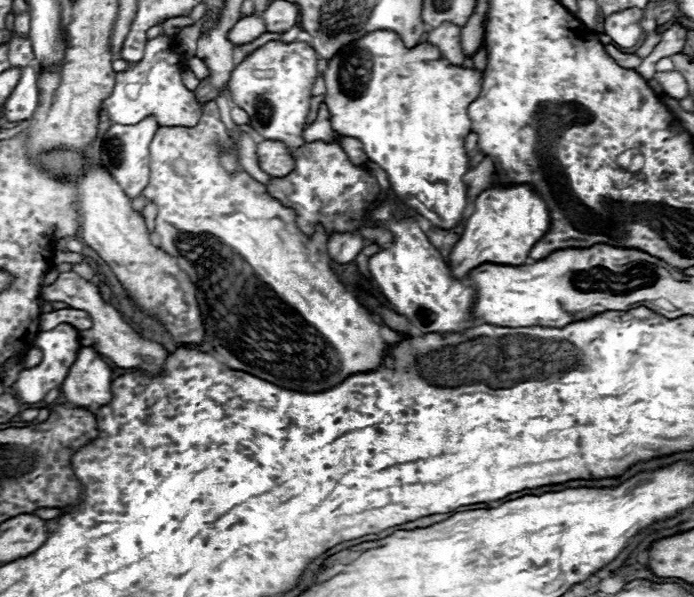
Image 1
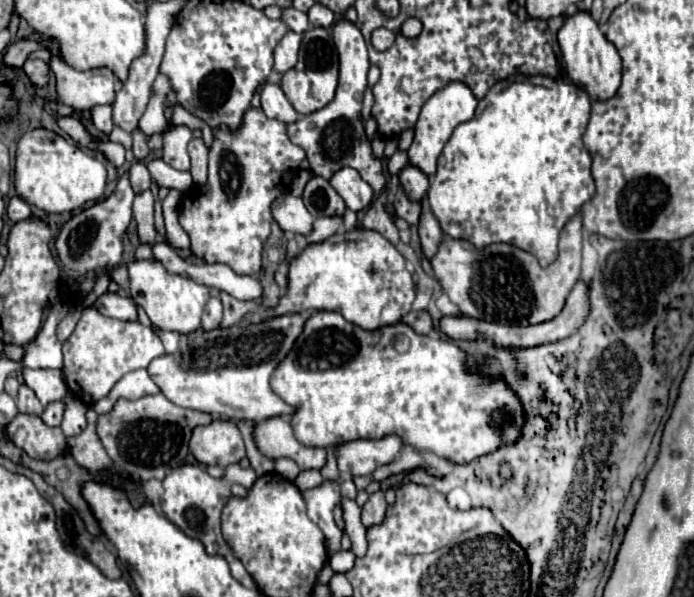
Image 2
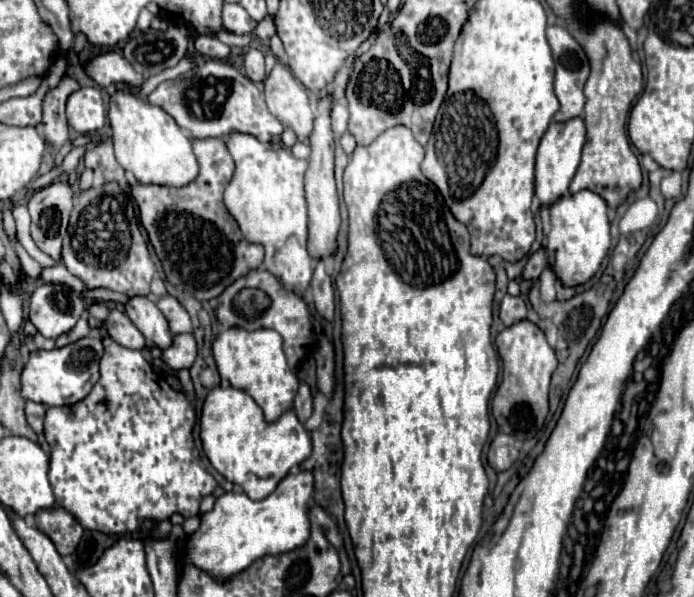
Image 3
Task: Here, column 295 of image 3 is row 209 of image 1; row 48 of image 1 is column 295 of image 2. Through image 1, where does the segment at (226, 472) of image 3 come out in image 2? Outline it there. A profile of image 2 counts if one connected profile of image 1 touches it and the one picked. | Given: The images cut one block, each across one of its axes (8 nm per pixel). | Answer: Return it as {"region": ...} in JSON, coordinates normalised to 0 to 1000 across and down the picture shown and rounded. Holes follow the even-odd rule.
{"region":[[[452,523],[441,543],[438,553],[432,559],[432,570],[427,570],[421,593],[415,593],[395,620],[392,626],[392,653],[418,680],[424,680],[424,697],[421,697],[421,720],[427,727],[427,737],[438,747],[455,747],[455,750],[473,750],[473,747],[487,747],[487,744],[499,744],[507,737],[545,737],[553,727],[576,727],[576,734],[582,734],[582,744],[597,747],[599,754],[620,754],[634,767],[643,767],[648,774],[657,777],[671,777],[680,767],[706,760],[709,754],[715,754],[715,747],[723,744],[735,744],[744,737],[744,727],[749,727],[749,700],[755,700],[755,693],[749,693],[749,670],[746,663],[735,653],[732,643],[726,643],[723,637],[700,637],[689,626],[677,626],[669,620],[669,590],[654,580],[651,573],[643,570],[622,570],[617,563],[605,563],[599,559],[591,546],[573,539],[565,546],[550,546],[542,553],[522,553],[519,546],[510,546],[504,539],[499,539],[487,523]]]}

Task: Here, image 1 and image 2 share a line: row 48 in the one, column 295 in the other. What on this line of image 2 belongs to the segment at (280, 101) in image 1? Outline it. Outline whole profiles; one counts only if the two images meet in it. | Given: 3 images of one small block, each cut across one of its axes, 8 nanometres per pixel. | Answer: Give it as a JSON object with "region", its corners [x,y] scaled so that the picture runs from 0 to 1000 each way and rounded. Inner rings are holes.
{"region":[[[513,382],[499,392],[481,392],[464,405],[444,409],[418,439],[415,486],[403,496],[398,516],[379,531],[373,523],[359,524],[350,538],[373,541],[392,529],[435,526],[444,519],[481,519],[501,539],[542,553],[548,546],[571,543],[594,516],[599,479],[594,459],[585,452],[582,429],[545,389]]]}

